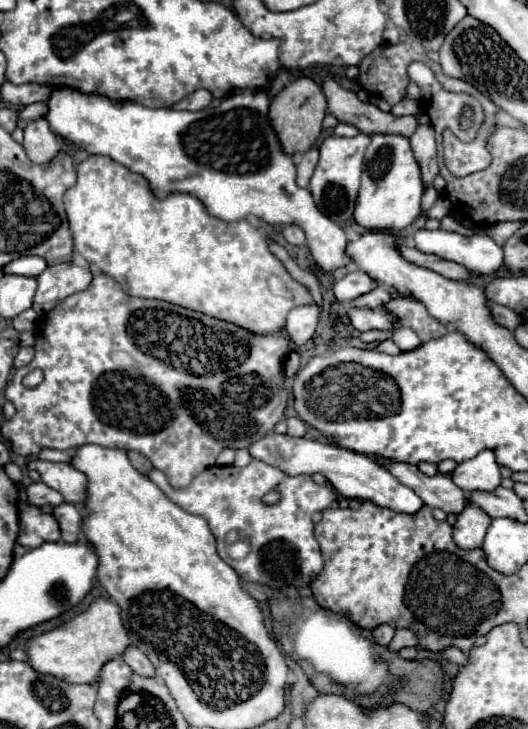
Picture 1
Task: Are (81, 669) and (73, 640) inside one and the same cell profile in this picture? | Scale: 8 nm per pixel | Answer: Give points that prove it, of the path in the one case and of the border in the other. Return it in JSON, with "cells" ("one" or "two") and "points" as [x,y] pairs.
{"cells":"one","points":[[79,668]]}

